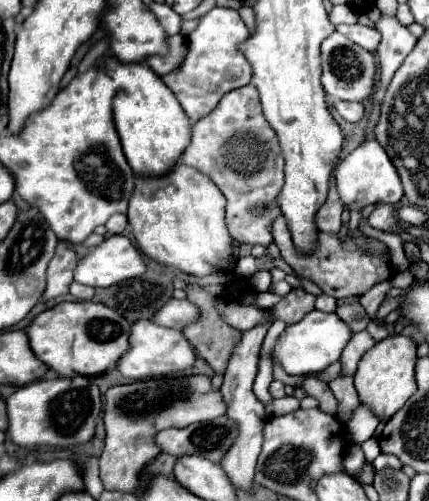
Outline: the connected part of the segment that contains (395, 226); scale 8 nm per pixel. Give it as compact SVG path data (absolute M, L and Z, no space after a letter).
M378 204L376 210L368 216L366 222L368 222L372 228L376 228L376 230L382 232L402 231L402 226L399 223L393 223L390 221L392 218L396 220L394 216L394 206L390 206L390 204Z

